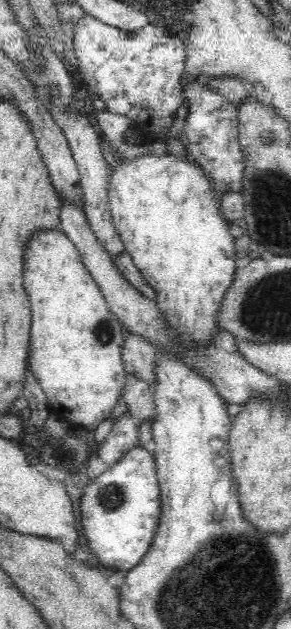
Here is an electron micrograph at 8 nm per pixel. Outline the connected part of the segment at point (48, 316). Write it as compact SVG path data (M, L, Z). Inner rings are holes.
M36 229L23 244L22 274L32 304L30 360L28 366L46 394L51 416L66 421L77 430L92 433L113 411L122 396L127 372L122 362L123 324L109 311L98 283L82 262L75 244L62 230Z

